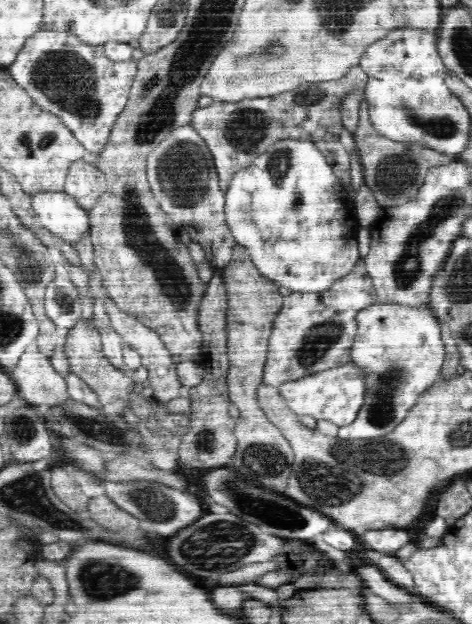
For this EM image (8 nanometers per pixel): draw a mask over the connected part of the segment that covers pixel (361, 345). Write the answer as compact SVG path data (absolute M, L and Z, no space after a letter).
M375 302L367 309L361 309L355 317L359 331L350 349L350 361L355 362L367 374L367 392L363 407L355 421L339 427L339 439L373 439L390 434L404 419L407 412L416 404L419 396L432 386L441 375L446 357L446 346L442 341L443 325L440 324L432 307L406 307L391 302Z

